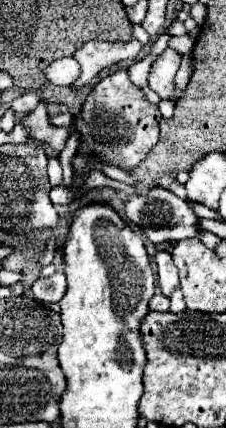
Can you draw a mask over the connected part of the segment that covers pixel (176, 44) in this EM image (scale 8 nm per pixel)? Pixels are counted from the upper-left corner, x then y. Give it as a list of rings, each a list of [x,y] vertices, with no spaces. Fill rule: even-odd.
[[[183,35],[183,37],[171,37],[169,47],[183,55],[183,53],[191,53],[191,49],[193,49],[193,41],[191,41],[187,35]]]

